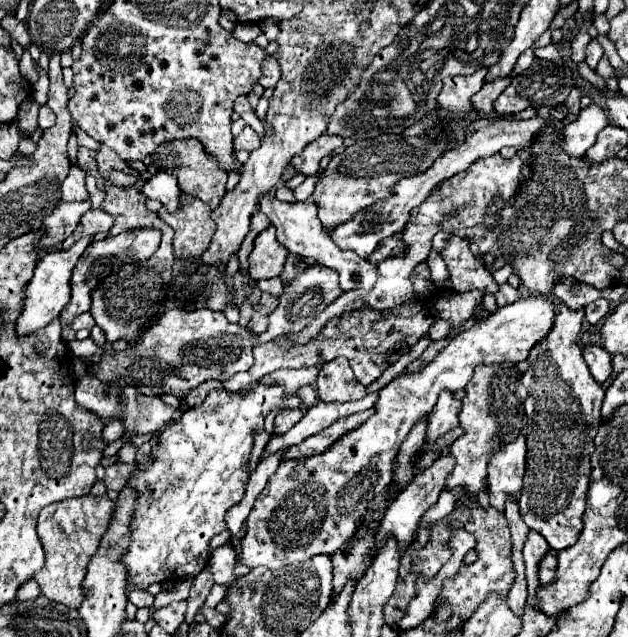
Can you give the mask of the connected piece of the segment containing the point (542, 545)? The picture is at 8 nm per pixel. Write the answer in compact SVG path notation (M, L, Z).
M530 529L526 543L522 547L522 555L524 555L524 563L526 563L526 581L528 581L528 597L534 597L534 591L538 589L538 563L544 557L544 553L548 551L548 543L542 535L538 535L536 531Z

